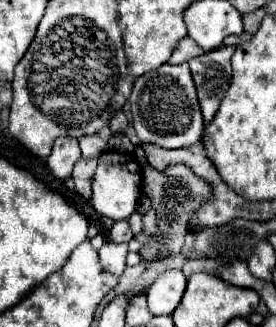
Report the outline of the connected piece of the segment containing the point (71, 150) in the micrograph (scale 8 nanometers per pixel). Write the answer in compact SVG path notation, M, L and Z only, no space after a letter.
M61 136L53 144L53 152L47 156L47 166L55 178L65 180L71 176L75 162L81 158L81 150L75 138Z

